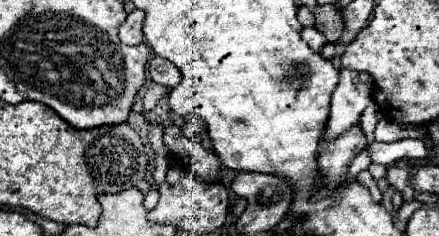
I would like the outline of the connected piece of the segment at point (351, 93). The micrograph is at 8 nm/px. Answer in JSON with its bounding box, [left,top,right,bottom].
[321,69,375,143]

